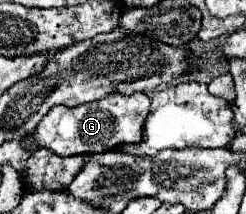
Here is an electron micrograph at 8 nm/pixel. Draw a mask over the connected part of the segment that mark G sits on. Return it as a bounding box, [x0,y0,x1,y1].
[24,94,150,156]

